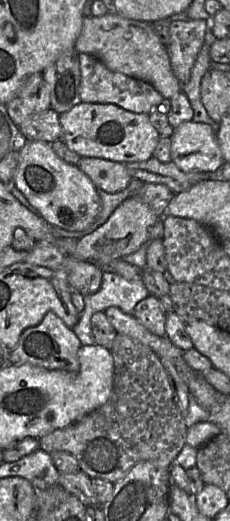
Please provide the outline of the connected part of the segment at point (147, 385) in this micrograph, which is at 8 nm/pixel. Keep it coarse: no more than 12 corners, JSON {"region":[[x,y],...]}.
{"region":[[118,334],[109,400],[43,436],[91,479],[171,468],[188,427],[149,347]]}

